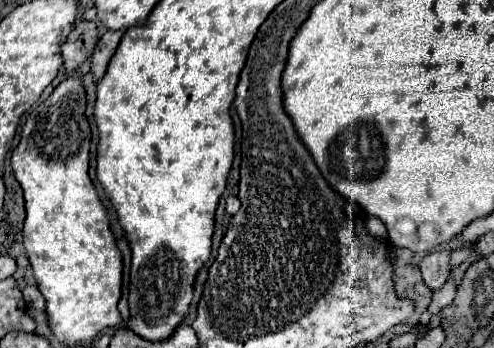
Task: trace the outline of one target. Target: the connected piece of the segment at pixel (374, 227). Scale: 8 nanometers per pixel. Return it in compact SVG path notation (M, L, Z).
M369 217L369 219L367 219L367 229L369 229L369 233L371 233L373 237L387 237L387 231L385 231L383 221L377 219L377 217Z

